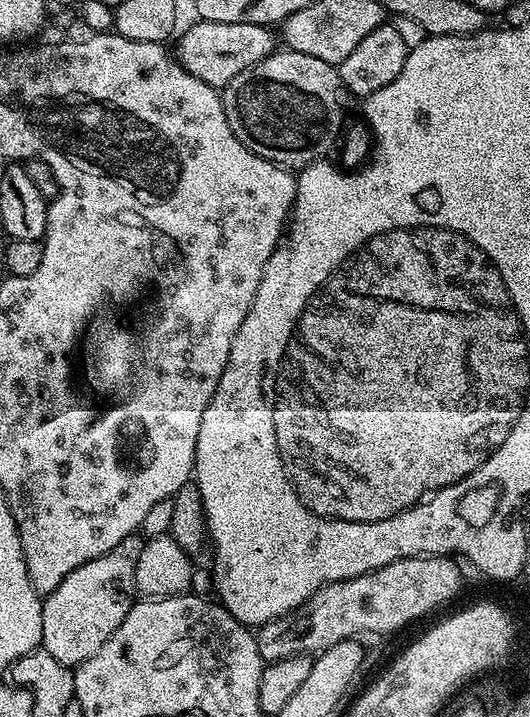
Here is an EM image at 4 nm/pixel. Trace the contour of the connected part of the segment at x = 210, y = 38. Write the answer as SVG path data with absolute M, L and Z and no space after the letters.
M201 19L195 23L184 33L179 33L180 41L174 47L174 55L186 71L194 74L194 78L202 78L202 82L217 90L222 90L234 78L238 78L242 70L250 70L250 66L272 55L278 48L273 29L262 24L227 24Z

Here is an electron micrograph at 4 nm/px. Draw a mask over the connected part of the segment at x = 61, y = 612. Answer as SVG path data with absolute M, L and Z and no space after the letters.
M140 534L122 538L114 550L102 554L102 558L94 558L94 562L86 562L86 566L78 566L58 590L43 597L40 639L43 651L58 658L58 662L75 666L102 650L106 638L122 626L137 599L136 571L145 543L145 537Z

